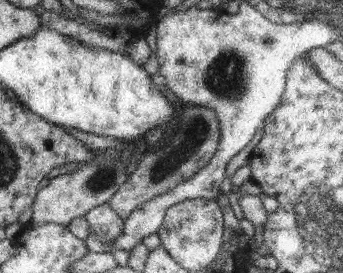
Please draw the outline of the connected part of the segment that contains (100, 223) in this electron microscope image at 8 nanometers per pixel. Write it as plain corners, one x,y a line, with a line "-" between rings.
109,203
99,205
83,217
90,226
91,233
86,237
88,250
110,252
115,239
124,233
124,219

